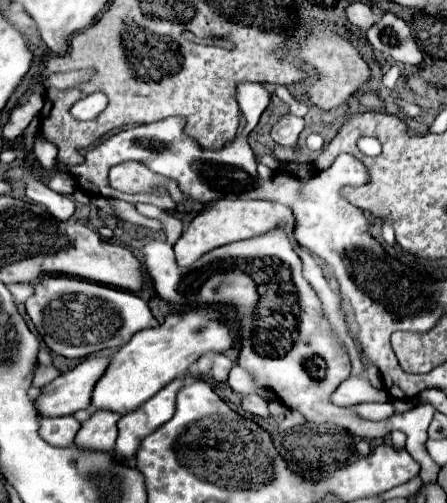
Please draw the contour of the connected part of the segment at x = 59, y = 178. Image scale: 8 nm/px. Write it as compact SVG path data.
M54 173L52 175L52 189L58 193L64 193L64 195L70 195L72 191L76 191L76 185L68 173Z

